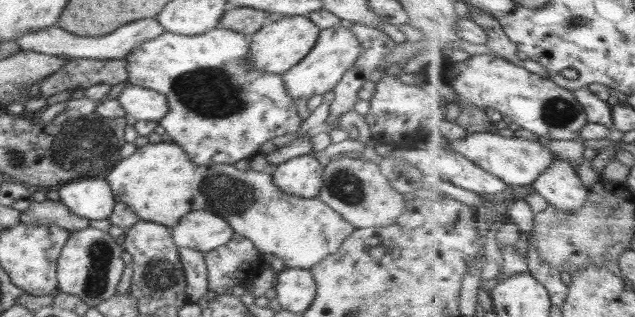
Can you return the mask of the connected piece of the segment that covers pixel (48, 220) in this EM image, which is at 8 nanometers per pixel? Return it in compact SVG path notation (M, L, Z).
M46 199L42 202L33 201L26 210L20 211L20 222L32 225L58 225L71 233L90 227L90 219L74 214L62 201L51 201Z

